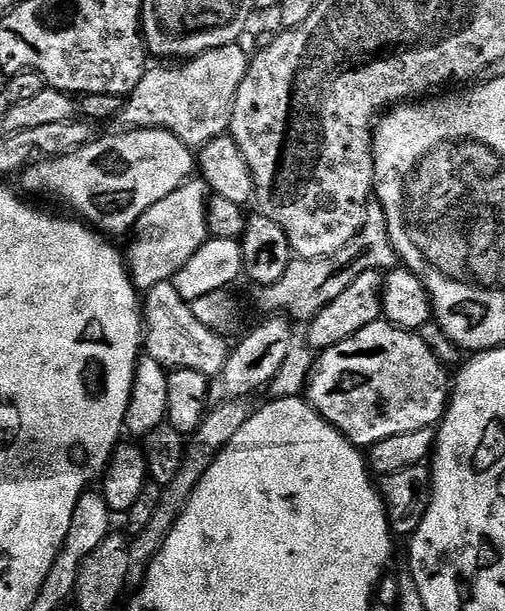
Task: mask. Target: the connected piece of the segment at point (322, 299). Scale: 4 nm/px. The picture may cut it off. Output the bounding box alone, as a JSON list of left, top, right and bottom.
[253,200,400,320]

